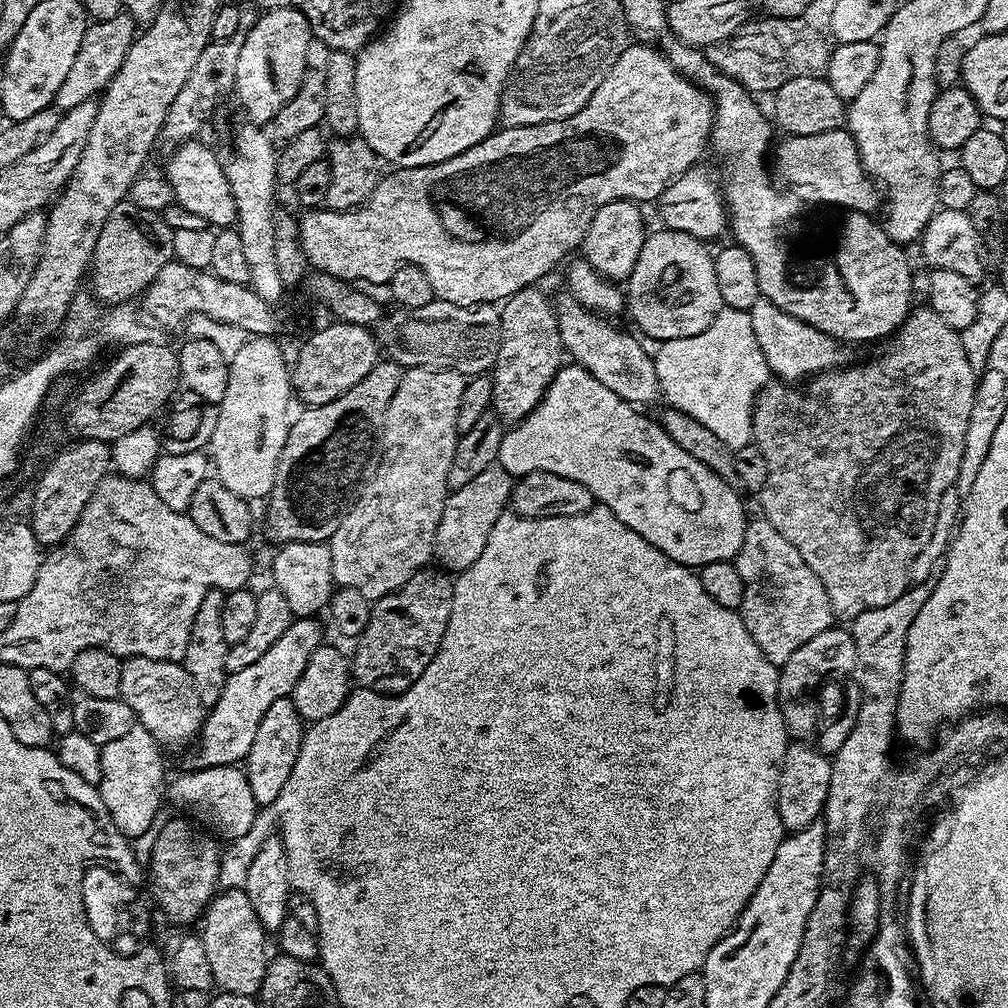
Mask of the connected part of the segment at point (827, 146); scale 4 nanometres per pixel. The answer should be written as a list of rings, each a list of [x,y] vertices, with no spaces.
[[[835,128],[826,130],[826,134],[785,135],[783,139],[774,148],[776,168],[782,179],[789,180],[800,188],[809,188],[822,203],[837,204],[837,209],[840,210],[872,214],[879,204],[881,207],[881,193],[862,166],[860,151],[851,132]]]

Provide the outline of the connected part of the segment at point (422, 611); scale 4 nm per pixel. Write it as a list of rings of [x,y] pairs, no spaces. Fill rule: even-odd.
[[[432,566],[421,568],[401,588],[375,601],[366,630],[355,641],[356,653],[350,656],[355,683],[372,692],[399,694],[418,682],[446,634],[453,602],[453,577]]]

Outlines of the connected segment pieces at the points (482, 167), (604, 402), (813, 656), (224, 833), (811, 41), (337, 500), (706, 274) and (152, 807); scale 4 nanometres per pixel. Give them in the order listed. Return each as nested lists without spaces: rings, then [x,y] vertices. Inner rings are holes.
[[[639,42],[629,43],[628,48],[614,62],[612,72],[606,74],[606,78],[590,94],[590,102],[578,110],[578,114],[570,114],[570,118],[562,118],[554,122],[542,122],[534,126],[522,126],[521,128],[501,127],[492,133],[478,146],[470,146],[470,150],[462,150],[454,158],[437,164],[427,164],[417,168],[396,168],[392,173],[381,175],[374,194],[365,204],[354,208],[350,212],[334,212],[331,210],[308,210],[299,217],[300,241],[302,250],[306,254],[309,265],[315,271],[325,272],[334,278],[353,282],[358,279],[376,283],[391,281],[393,274],[401,264],[416,264],[430,278],[430,286],[433,293],[439,299],[450,302],[454,306],[474,306],[475,304],[496,304],[513,296],[518,290],[531,288],[540,280],[567,252],[572,252],[583,245],[586,238],[586,230],[590,230],[590,222],[594,222],[594,214],[606,206],[611,200],[631,200],[633,202],[655,201],[665,188],[681,176],[686,170],[697,167],[701,163],[700,155],[704,148],[709,147],[712,131],[712,113],[714,101],[703,88],[680,76],[672,69],[672,64],[667,56],[661,54],[655,47]]]
[[[572,362],[561,367],[552,377],[544,399],[518,424],[513,424],[505,431],[500,443],[498,463],[513,478],[519,478],[531,472],[549,472],[562,474],[562,478],[574,478],[590,490],[597,505],[609,508],[634,534],[646,538],[650,546],[662,550],[674,562],[698,570],[710,562],[723,560],[735,561],[744,537],[744,504],[740,501],[741,493],[728,484],[718,474],[714,474],[698,458],[690,458],[678,442],[674,442],[664,433],[663,423],[643,416],[641,409],[626,403],[614,390],[606,390],[594,374],[590,374],[579,364]]]
[[[833,626],[822,630],[815,638],[810,638],[806,646],[794,650],[788,661],[779,669],[778,698],[780,713],[784,716],[784,727],[789,737],[800,742],[814,742],[815,747],[825,754],[834,754],[846,742],[846,734],[856,721],[860,705],[860,681],[856,667],[856,647],[851,631],[847,627]]]
[[[197,767],[178,775],[169,781],[166,796],[185,817],[195,820],[201,827],[215,835],[220,834],[225,841],[237,840],[255,829],[258,805],[254,802],[250,784],[241,767]]]
[[[764,18],[757,28],[741,30],[729,40],[714,42],[703,49],[704,57],[723,76],[736,80],[753,94],[774,94],[790,78],[824,76],[828,70],[828,59],[832,53],[829,41],[816,28],[803,24],[803,19],[777,20]]]
[[[377,359],[370,374],[362,382],[354,382],[346,394],[334,398],[334,402],[305,407],[304,413],[291,421],[274,486],[266,497],[268,536],[277,545],[299,540],[331,541],[334,530],[376,471],[384,415],[404,371],[392,360]]]
[[[669,228],[659,231],[645,235],[638,262],[634,262],[634,270],[628,275],[627,315],[632,315],[633,322],[655,342],[702,334],[724,307],[722,294],[718,294],[718,278],[714,278],[713,253],[708,253],[705,241],[690,234]]]
[[[138,722],[134,730],[129,730],[124,737],[116,739],[115,742],[106,742],[100,748],[101,780],[98,785],[100,797],[102,802],[106,802],[106,810],[114,826],[118,826],[123,836],[135,838],[146,834],[146,830],[150,830],[150,822],[154,822],[154,818],[162,810],[160,796],[162,800],[162,793],[166,788],[166,777],[164,778],[164,760],[160,757],[160,752],[162,752],[161,744],[152,737],[150,730],[146,730]]]

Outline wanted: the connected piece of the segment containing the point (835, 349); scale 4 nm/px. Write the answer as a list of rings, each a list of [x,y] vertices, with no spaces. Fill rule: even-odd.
[[[761,298],[754,302],[750,309],[750,322],[754,326],[754,338],[758,338],[758,346],[768,363],[769,373],[781,381],[800,382],[849,363],[848,352],[844,349],[847,347],[841,341],[822,334],[822,330],[778,310],[778,306],[768,300]]]

